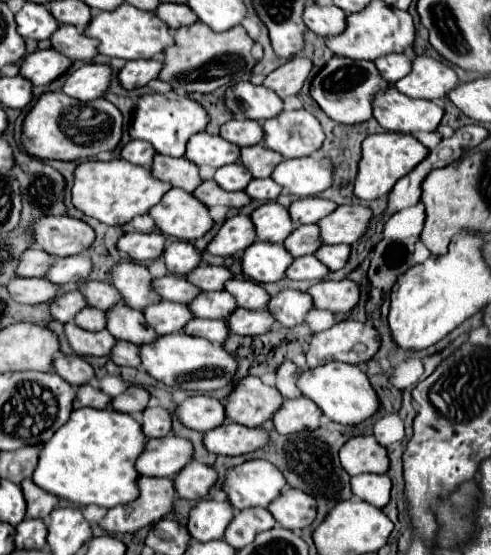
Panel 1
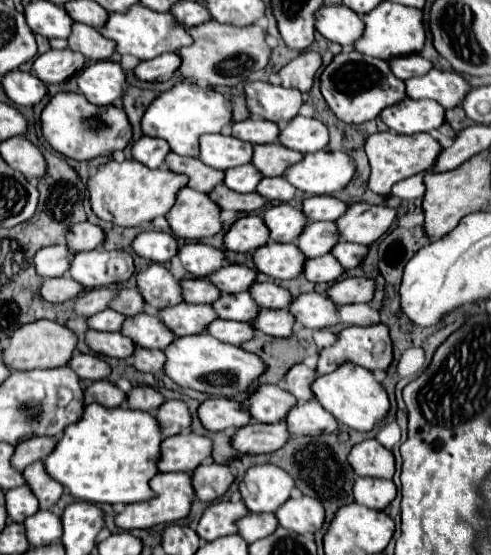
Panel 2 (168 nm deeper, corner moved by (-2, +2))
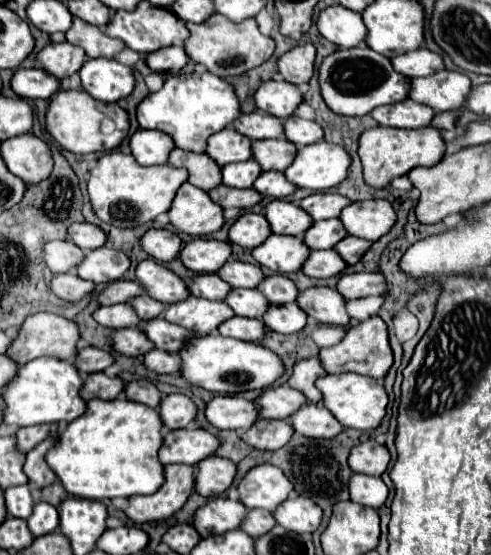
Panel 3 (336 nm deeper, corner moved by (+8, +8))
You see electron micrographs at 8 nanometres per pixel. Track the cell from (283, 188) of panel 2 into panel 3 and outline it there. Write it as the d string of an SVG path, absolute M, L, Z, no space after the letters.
M264 171L256 181L254 189L260 191L262 195L270 195L274 199L284 199L296 191L296 185L290 183L284 173L280 171Z

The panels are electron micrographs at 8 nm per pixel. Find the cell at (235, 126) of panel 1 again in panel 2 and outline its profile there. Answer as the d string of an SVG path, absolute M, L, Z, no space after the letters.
M246 119L240 123L232 123L232 137L240 141L248 141L252 145L258 143L274 143L278 139L280 127L276 123L264 121L264 119Z

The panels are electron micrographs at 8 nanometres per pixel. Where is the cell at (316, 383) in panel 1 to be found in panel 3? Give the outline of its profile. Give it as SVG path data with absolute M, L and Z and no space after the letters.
M358 373L326 375L318 381L318 389L324 395L324 403L326 403L328 411L332 411L332 415L340 421L342 427L370 431L370 429L376 429L386 415L388 395L384 391L384 385L372 377L364 377Z

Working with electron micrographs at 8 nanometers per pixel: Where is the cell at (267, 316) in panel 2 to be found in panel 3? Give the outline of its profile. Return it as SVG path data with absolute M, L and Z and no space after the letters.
M298 303L270 305L268 313L264 315L264 323L270 331L276 333L296 333L306 327L308 315L298 307Z

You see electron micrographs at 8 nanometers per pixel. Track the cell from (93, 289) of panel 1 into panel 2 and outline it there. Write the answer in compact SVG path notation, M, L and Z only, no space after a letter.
M118 287L116 289L116 297L110 301L108 305L110 309L130 317L130 315L138 315L144 309L144 299L136 289L126 289L126 287Z

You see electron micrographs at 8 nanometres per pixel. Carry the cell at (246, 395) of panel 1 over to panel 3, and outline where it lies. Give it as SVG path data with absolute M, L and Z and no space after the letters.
M282 385L282 387L266 389L256 399L256 409L266 419L288 419L306 401L308 399L300 391L296 391L296 389L288 387L288 385Z

